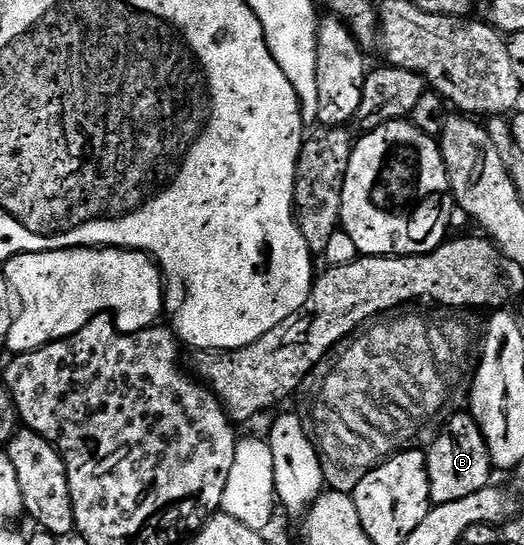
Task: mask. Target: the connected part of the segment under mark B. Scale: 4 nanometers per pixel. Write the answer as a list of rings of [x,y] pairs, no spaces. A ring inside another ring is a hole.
[[[467,411],[458,412],[448,420],[437,441],[426,448],[426,455],[433,505],[458,502],[458,498],[478,494],[478,490],[489,487],[491,480],[488,479],[494,475],[486,438],[478,422]]]

